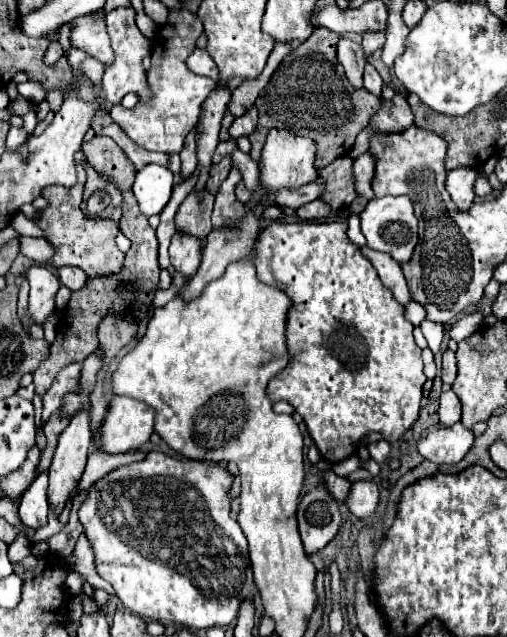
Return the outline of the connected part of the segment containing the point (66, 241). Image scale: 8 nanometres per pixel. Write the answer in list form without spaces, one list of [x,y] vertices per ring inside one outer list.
[[[78,150],[74,154],[76,160],[76,174],[78,182],[74,186],[50,186],[44,188],[40,196],[48,200],[48,206],[36,212],[36,224],[44,230],[44,238],[52,244],[54,256],[48,260],[48,266],[62,268],[62,266],[78,266],[88,276],[106,276],[106,274],[118,274],[122,270],[124,252],[116,246],[116,234],[120,232],[118,224],[112,218],[102,216],[84,216],[80,210],[82,204],[82,192],[86,184],[86,166],[84,166],[84,152]]]

